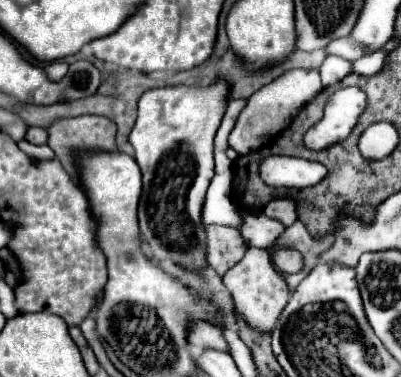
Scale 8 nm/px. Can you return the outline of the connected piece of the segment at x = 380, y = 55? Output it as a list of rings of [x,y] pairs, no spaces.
[[[374,52],[370,56],[362,56],[362,60],[354,60],[352,62],[352,70],[354,72],[364,72],[366,76],[370,74],[376,74],[384,62],[384,52]]]

